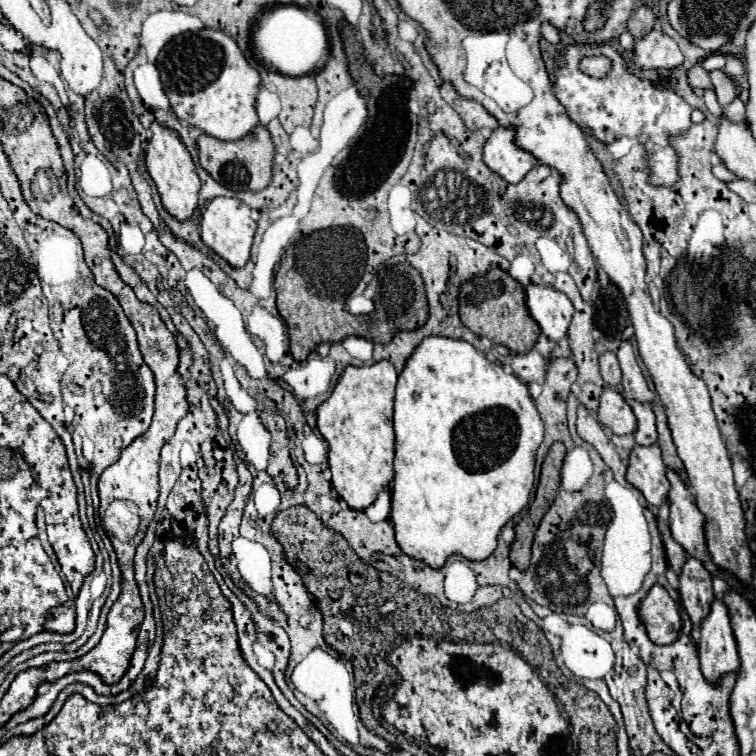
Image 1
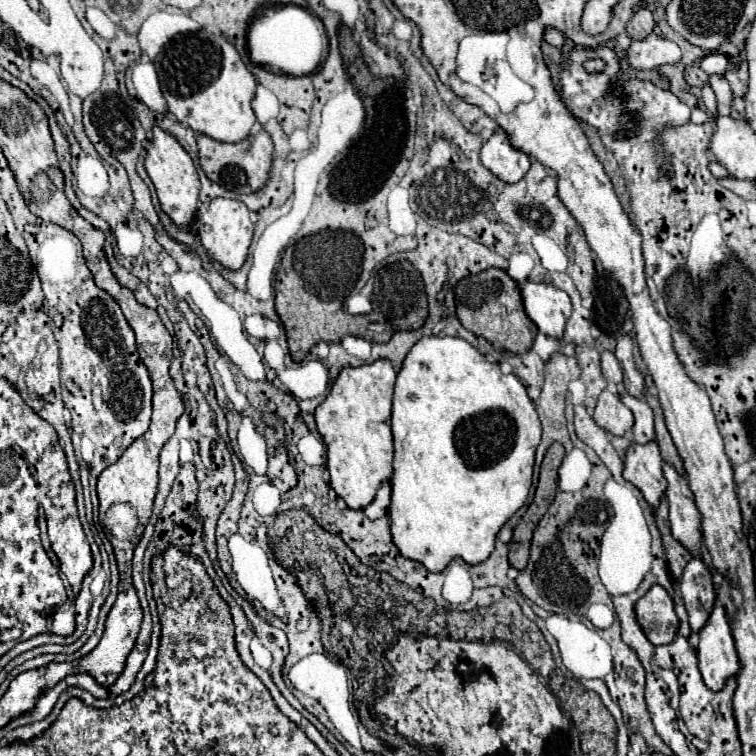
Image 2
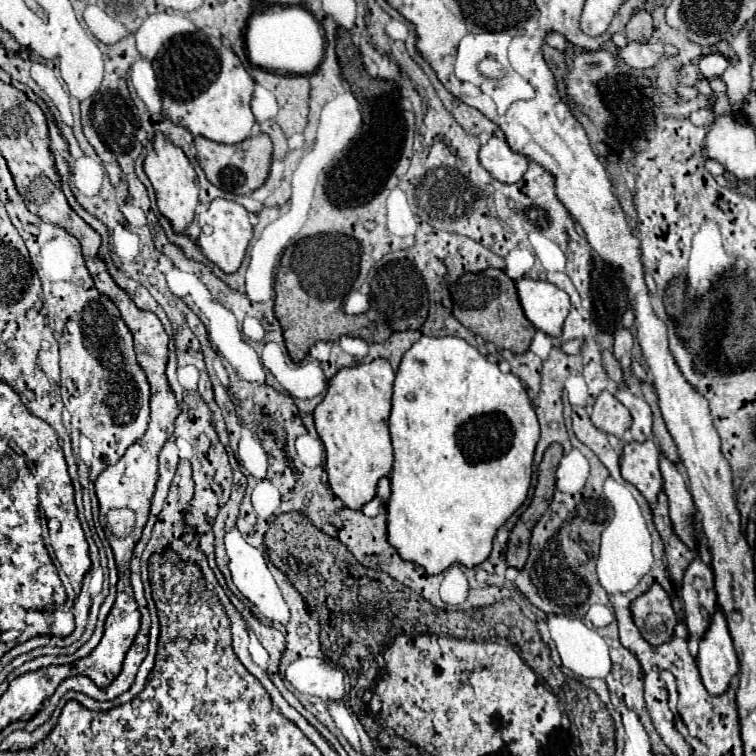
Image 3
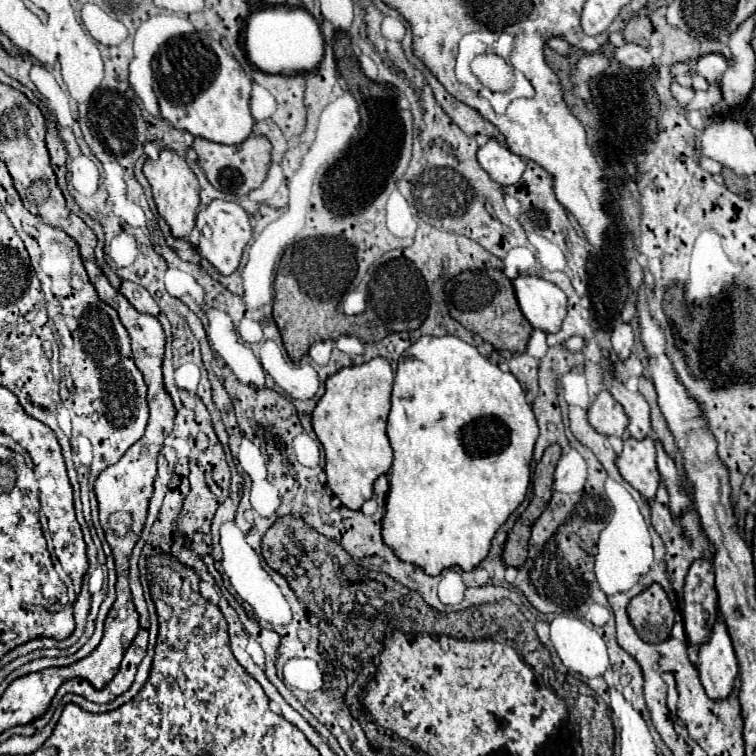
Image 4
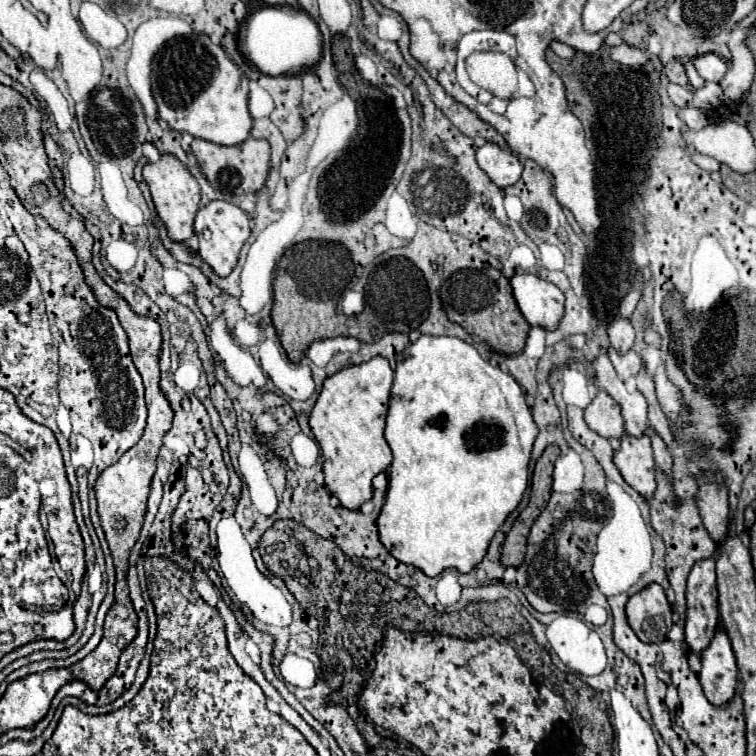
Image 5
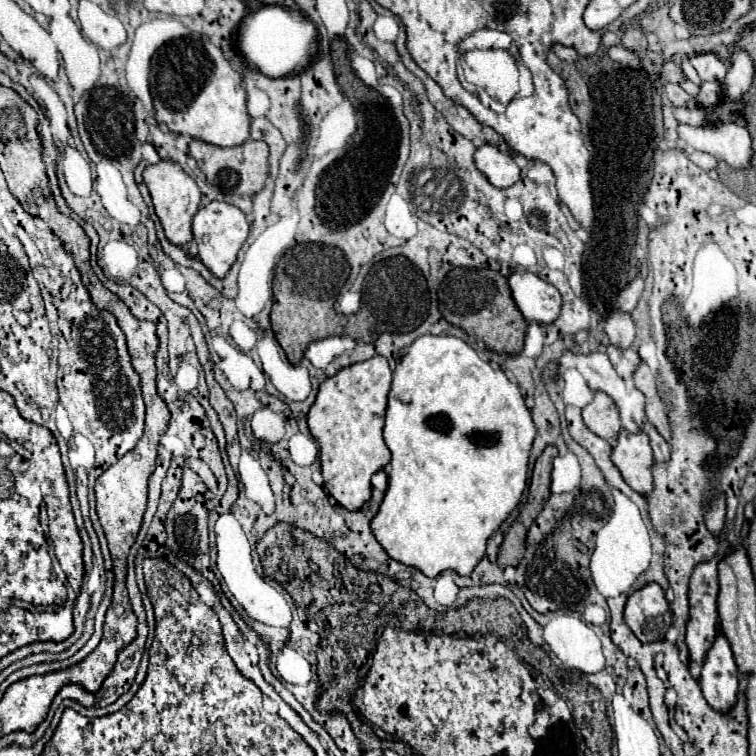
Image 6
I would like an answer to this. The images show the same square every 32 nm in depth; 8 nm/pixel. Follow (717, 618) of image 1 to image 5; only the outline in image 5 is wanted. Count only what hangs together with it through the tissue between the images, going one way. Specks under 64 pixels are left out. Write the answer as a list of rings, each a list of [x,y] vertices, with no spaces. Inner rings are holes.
[[[722,624],[716,626],[710,646],[702,650],[700,662],[702,662],[702,670],[698,678],[706,698],[716,706],[732,700],[736,690],[736,680],[738,680],[738,668],[736,668],[736,658],[732,652],[730,638],[726,636]]]

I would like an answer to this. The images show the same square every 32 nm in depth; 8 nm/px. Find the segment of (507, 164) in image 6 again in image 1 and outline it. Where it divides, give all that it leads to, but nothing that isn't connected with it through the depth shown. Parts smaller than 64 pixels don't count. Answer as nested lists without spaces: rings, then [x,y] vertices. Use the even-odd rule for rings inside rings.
[[[498,126],[484,146],[486,166],[500,174],[510,184],[518,184],[538,164],[534,154],[520,148],[514,140],[516,140],[514,128]]]

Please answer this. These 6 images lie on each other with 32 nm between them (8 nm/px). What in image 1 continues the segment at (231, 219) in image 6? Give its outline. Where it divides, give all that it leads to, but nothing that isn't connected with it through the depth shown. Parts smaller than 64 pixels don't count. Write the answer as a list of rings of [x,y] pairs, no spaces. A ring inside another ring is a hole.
[[[212,198],[202,214],[200,236],[206,246],[210,246],[218,256],[222,256],[230,266],[244,266],[250,258],[250,248],[254,242],[256,222],[252,220],[252,210],[246,202],[236,198]]]

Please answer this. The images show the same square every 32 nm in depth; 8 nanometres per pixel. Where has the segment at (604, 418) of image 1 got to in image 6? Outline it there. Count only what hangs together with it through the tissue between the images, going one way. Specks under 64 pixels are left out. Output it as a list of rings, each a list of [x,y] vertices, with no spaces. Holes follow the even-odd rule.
[[[596,392],[594,400],[582,410],[582,418],[584,424],[604,440],[614,440],[622,430],[618,408],[606,392]]]

